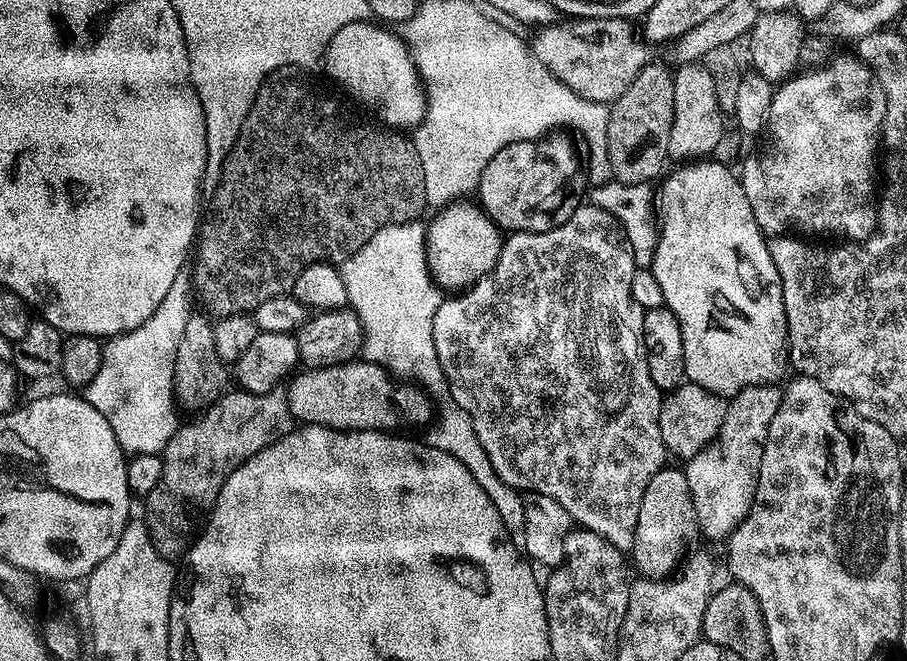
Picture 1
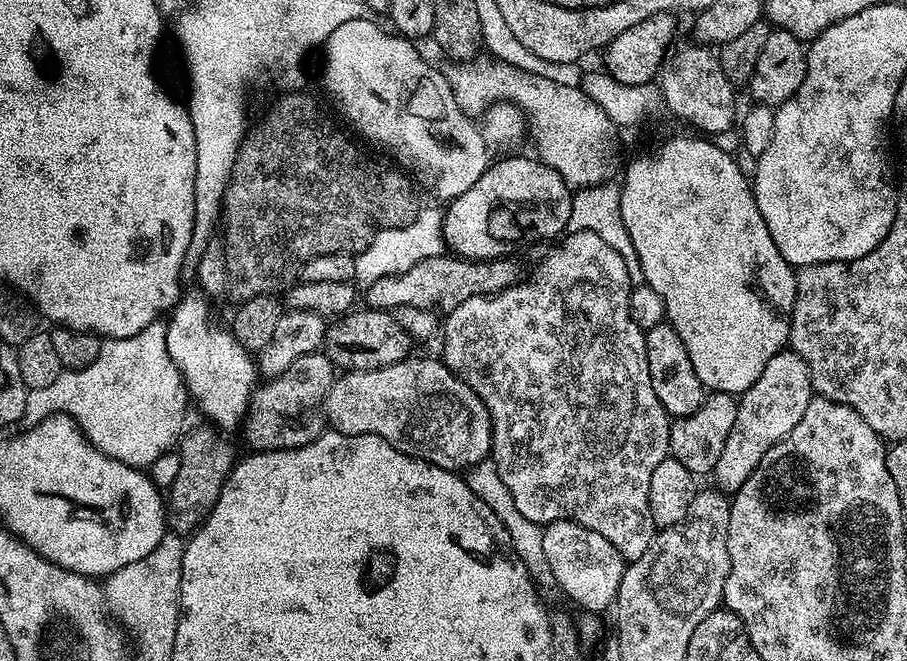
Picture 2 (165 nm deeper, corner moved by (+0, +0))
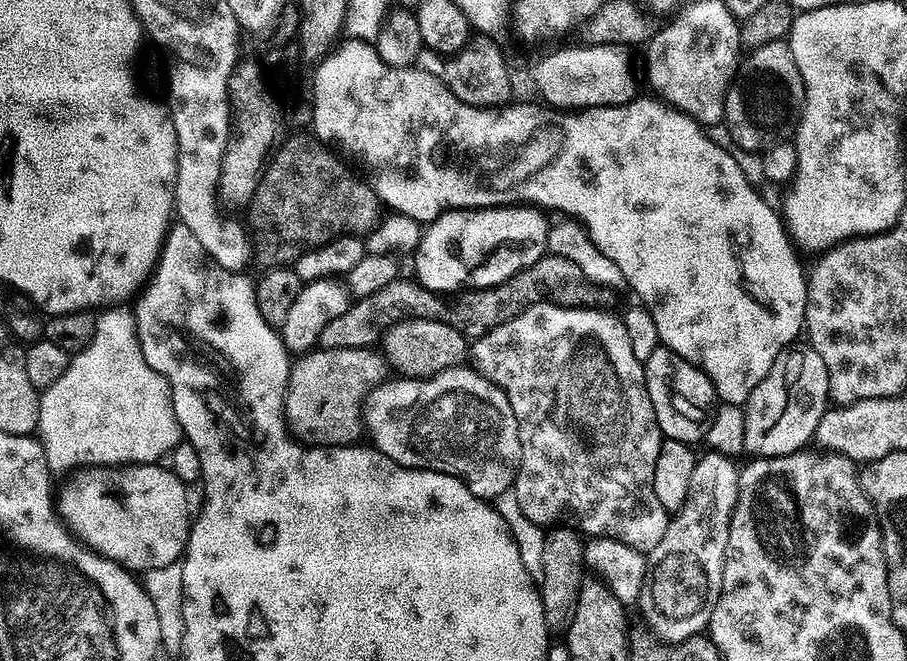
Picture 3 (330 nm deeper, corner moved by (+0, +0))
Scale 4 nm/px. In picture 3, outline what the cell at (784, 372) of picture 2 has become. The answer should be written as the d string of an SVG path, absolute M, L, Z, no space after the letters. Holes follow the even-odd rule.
M807 342L793 343L781 350L778 358L774 358L774 366L770 366L766 378L762 378L762 382L758 382L758 386L750 394L744 408L744 417L746 418L744 452L752 458L763 458L766 456L785 456L791 452L801 451L807 445L804 443L815 437L816 427L829 407L826 362L822 362L822 358L818 358L818 354L811 344Z

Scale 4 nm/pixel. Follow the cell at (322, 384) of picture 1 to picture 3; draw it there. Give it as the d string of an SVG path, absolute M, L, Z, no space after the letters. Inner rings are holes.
M398 376L392 379L396 380L388 378L373 387L362 405L361 421L373 447L407 468L450 474L463 482L473 494L489 502L495 501L498 494L513 487L520 467L520 435L514 410L508 400L504 404L498 400L496 406L488 398L468 392L464 388L450 388L424 402L418 402L412 410L412 384L425 384L425 378Z

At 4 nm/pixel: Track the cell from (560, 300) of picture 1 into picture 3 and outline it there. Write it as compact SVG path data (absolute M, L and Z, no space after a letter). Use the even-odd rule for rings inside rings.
M556 303L531 304L521 309L516 316L494 325L488 331L475 337L470 344L470 360L480 375L499 386L514 410L514 418L518 422L520 435L520 467L514 481L514 491L518 498L518 506L522 506L522 514L526 514L530 522L541 526L556 526L567 521L569 525L579 529L585 537L616 539L646 554L654 550L658 542L662 542L662 534L666 534L670 519L670 514L662 506L662 502L658 502L658 494L654 494L654 462L658 462L658 450L662 439L660 427L658 422L644 424L644 420L652 420L654 406L646 390L643 363L638 358L634 358L633 347L630 346L629 335L626 334L626 326L623 325L617 313L603 312L602 309L596 307L564 307Z

